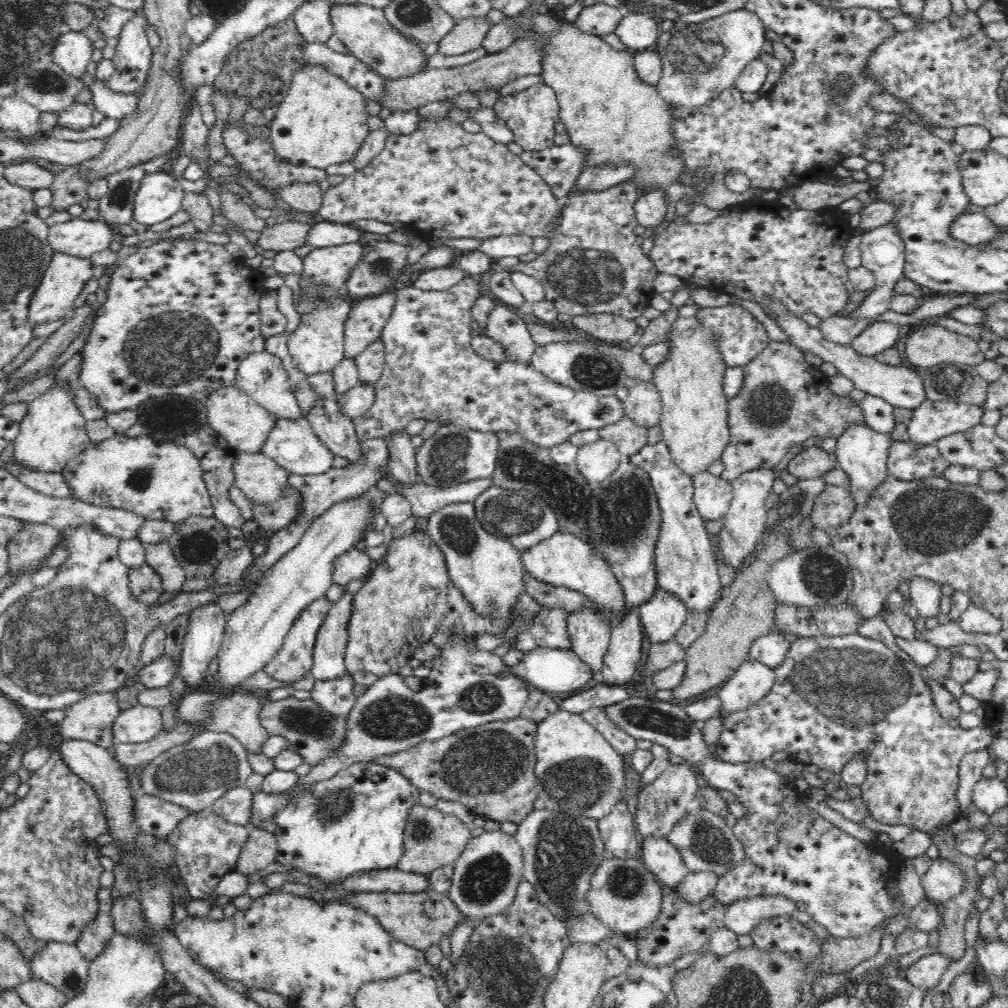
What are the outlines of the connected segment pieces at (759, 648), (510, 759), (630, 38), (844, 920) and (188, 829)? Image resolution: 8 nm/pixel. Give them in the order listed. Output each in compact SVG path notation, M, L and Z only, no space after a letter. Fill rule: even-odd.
M773 630L768 633L768 636L760 636L758 640L754 640L750 650L750 657L769 668L776 669L784 663L790 645L791 642L784 633Z
M516 718L513 720L500 720L497 722L490 722L489 724L484 724L478 726L477 729L468 728L462 730L461 732L456 732L454 735L442 738L440 740L424 740L420 744L416 744L414 748L408 748L408 750L402 750L402 752L396 752L396 754L388 754L388 756L380 756L376 758L374 763L378 763L382 766L389 766L390 768L396 769L401 775L404 775L410 784L420 791L425 793L430 793L437 799L444 799L446 801L459 802L462 805L468 807L468 812L472 813L472 816L486 816L488 819L492 819L500 822L514 822L514 824L519 825L527 814L530 814L534 810L534 801L539 798L539 795L535 790L536 773L535 773L535 762L537 758L535 757L535 739L538 729L538 723L532 720L527 720L526 718Z
M632 12L624 13L614 33L627 48L634 48L640 52L646 51L652 44L657 44L657 40L663 34L653 16Z
M649 695L629 697L623 702L603 707L610 721L630 734L636 740L650 740L666 747L671 754L681 756L698 773L703 785L718 790L730 791L738 798L738 802L746 807L749 815L737 821L733 833L744 845L746 858L740 866L732 868L728 874L718 877L715 897L726 906L740 899L760 896L788 897L796 902L798 910L810 913L811 920L821 924L835 938L857 938L874 932L874 928L886 918L902 912L902 895L898 889L898 899L892 900L886 885L897 879L902 857L892 846L879 846L877 841L864 843L832 825L830 821L818 815L815 807L797 792L794 782L778 775L767 768L762 761L732 764L716 759L712 747L704 741L701 725L690 719L685 710L678 707L677 702L662 702Z
M208 807L202 812L190 813L166 837L168 843L174 847L177 868L193 899L205 899L210 896L220 884L222 876L235 871L249 831L249 826L232 824L224 817L216 815L213 807Z

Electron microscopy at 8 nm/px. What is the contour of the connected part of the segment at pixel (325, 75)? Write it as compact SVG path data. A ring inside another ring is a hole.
M305 62L304 66L293 74L289 91L278 105L273 121L268 124L271 146L275 153L296 168L313 167L326 170L332 164L352 161L371 131L368 127L368 118L371 115L366 112L364 97L360 91L348 85L340 76L328 71L326 67Z

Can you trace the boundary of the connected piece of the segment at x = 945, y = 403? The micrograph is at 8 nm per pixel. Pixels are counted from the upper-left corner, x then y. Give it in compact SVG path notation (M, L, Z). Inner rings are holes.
M926 398L914 408L908 423L907 440L918 447L935 443L936 440L964 432L981 423L985 408L958 400L930 400Z

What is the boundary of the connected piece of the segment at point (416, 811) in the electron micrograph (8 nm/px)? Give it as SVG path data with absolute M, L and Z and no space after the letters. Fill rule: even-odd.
M416 805L408 814L404 828L404 854L395 864L398 870L416 874L430 874L446 864L455 864L471 839L471 826L454 815L442 813L435 807Z

